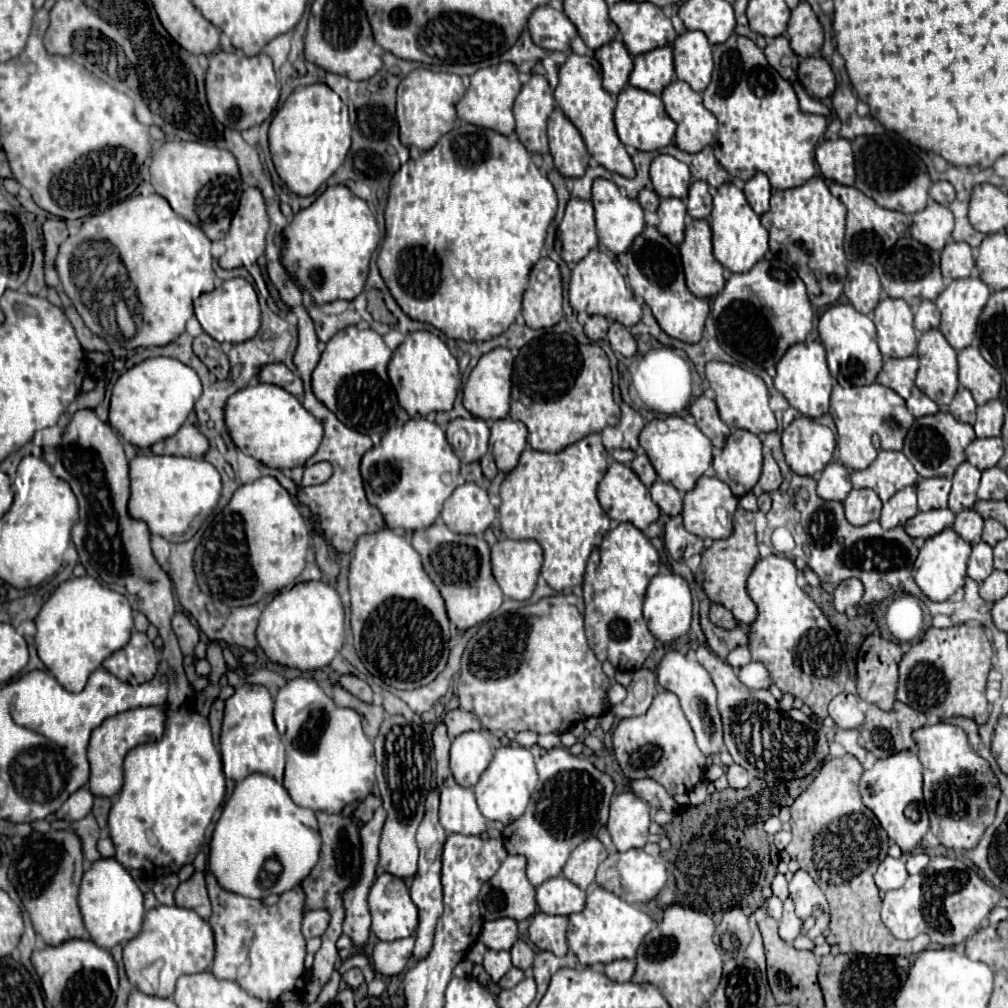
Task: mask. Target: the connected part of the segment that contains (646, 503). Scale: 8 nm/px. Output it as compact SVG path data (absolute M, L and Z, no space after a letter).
M618 462L610 464L610 468L606 470L606 474L604 474L604 478L602 478L600 486L598 486L598 500L600 500L600 506L604 508L604 512L612 520L616 520L616 522L632 522L640 530L646 530L648 524L656 522L658 516L660 516L660 510L652 502L648 488L640 482L640 478L626 464L618 464Z

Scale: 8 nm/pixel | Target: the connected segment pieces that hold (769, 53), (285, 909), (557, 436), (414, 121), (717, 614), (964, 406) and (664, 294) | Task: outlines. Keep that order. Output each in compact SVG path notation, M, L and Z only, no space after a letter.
M786 34L772 38L772 40L768 42L768 46L764 48L764 54L766 54L768 64L770 64L782 78L786 78L788 82L796 82L800 58L792 52Z
M206 872L206 886L212 902L212 916L210 926L214 930L216 938L216 956L212 966L248 966L248 972L244 976L238 976L236 982L254 998L268 1000L268 1002L286 1002L290 992L304 990L304 956L306 956L306 940L300 932L300 922L304 916L304 904L306 894L300 886L294 886L292 890L284 892L280 900L274 906L266 906L262 900L246 898L240 894L234 894L230 890L224 890L216 876L212 872Z
M544 334L544 336L536 338L536 340L528 342L526 346L522 346L520 352L518 352L518 356L516 356L514 374L512 374L510 418L512 420L520 420L520 422L526 424L526 428L528 428L528 442L530 442L530 446L534 450L540 450L540 452L560 452L562 448L584 440L592 432L602 432L606 426L616 426L620 422L620 408L614 404L614 398L612 398L612 374L610 374L610 364L608 364L606 352L598 344L578 344L570 334Z
M412 70L398 86L396 93L396 118L399 138L406 146L416 146L418 150L430 150L440 136L458 126L456 104L464 96L466 88L458 74L432 72L432 70Z
M710 606L710 622L720 628L734 628L736 626L732 612L726 610L724 606Z
M958 388L954 400L948 406L948 412L958 420L958 422L966 422L966 424L974 424L976 420L976 402L970 394L970 390L966 388Z
M646 226L644 234L626 252L628 258L628 282L636 296L644 298L650 306L660 328L682 342L700 342L704 332L706 316L710 314L710 304L704 298L694 296L684 284L684 272L680 262L680 252L674 244L668 242L656 228Z

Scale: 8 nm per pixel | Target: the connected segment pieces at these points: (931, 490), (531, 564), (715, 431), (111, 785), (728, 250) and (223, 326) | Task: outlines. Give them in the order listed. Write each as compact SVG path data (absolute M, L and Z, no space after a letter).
M922 478L918 482L919 511L946 508L950 494L950 480L948 478Z
M498 540L492 546L492 574L512 600L528 600L542 566L542 548L534 540Z
M706 396L696 398L692 402L692 406L690 406L690 414L694 416L696 426L708 436L708 440L716 448L722 448L724 442L726 442L726 438L728 438L728 434L730 434L730 428L720 420L714 400L706 398Z
M158 706L134 708L106 718L96 730L92 730L88 744L88 762L90 762L90 790L94 796L116 796L122 788L122 760L138 744L158 742L164 736L166 710Z
M734 184L720 186L718 194L714 196L714 204L710 212L710 226L714 234L714 256L726 270L734 274L748 272L768 252L768 230L760 224L758 214L750 208L742 190Z
M244 278L226 280L226 282L222 282L222 286L214 288L212 292L202 294L194 302L194 314L200 322L200 326L204 328L204 332L218 342L240 344L240 342L254 338L254 334L260 328L260 306L258 306L256 290Z

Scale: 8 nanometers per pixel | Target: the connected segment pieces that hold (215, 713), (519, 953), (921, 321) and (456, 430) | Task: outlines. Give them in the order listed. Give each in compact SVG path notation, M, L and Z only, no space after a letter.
M216 700L210 708L210 728L212 728L212 736L214 736L214 744L218 746L218 734L220 734L220 724L222 724L222 710L224 710L224 702Z
M518 940L518 942L510 948L510 954L512 954L512 964L514 964L516 968L520 968L520 970L528 970L528 968L532 966L534 952L532 952L532 948L530 948L526 942Z
M930 300L920 302L920 306L916 308L916 314L914 314L914 328L918 332L926 332L926 330L938 328L938 324L940 324L940 312L938 312L936 304Z
M456 418L446 428L446 438L462 464L480 460L488 450L488 426L480 418Z

